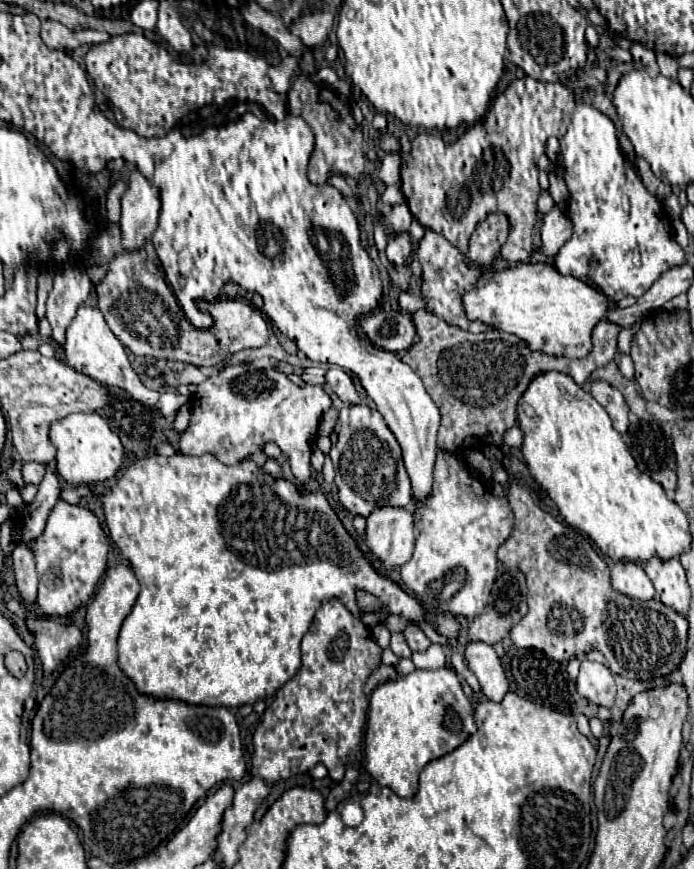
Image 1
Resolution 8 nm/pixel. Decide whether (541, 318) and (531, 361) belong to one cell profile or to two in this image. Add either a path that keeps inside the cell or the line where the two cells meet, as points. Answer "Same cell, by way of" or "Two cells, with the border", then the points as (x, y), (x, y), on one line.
Two cells, with the border (493, 329), (519, 336), (528, 343), (532, 350), (542, 351), (551, 356), (582, 359), (588, 356), (593, 348), (594, 328), (605, 319)

